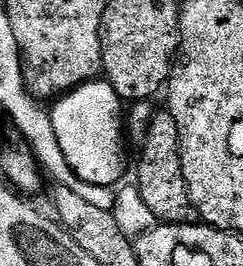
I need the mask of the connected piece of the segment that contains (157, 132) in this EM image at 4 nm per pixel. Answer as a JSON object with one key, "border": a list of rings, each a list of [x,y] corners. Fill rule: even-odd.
{"border":[[[160,108],[153,113],[142,145],[144,147],[140,150],[140,163],[136,166],[134,184],[142,192],[142,200],[146,200],[150,212],[154,212],[157,223],[169,226],[190,226],[199,223],[200,213],[194,208],[194,200],[190,200],[186,176],[182,176],[178,124],[174,124],[174,116],[169,110]]]}

